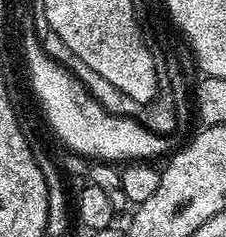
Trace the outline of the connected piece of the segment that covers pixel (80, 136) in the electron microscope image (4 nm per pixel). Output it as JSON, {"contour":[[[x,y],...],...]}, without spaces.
{"contour":[[[30,42],[30,46],[20,46],[21,53],[26,57],[26,70],[30,73],[30,86],[34,89],[34,94],[38,97],[38,102],[42,105],[42,114],[46,117],[46,122],[50,125],[50,130],[67,146],[70,150],[75,150],[78,154],[83,154],[84,157],[90,158],[89,160],[101,160],[103,163],[109,164],[129,164],[131,162],[144,162],[147,160],[158,160],[158,158],[163,154],[163,156],[169,155],[172,150],[172,145],[170,146],[171,139],[165,134],[157,134],[152,132],[148,128],[144,128],[144,124],[140,124],[135,118],[122,118],[119,114],[113,114],[108,112],[103,106],[99,104],[95,98],[86,91],[85,84],[78,79],[78,77],[73,74],[70,70],[65,70],[63,66],[60,65],[56,60],[52,60],[44,51],[42,51],[42,43],[39,42]]]}

